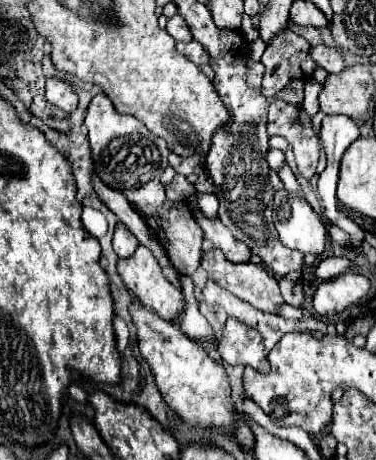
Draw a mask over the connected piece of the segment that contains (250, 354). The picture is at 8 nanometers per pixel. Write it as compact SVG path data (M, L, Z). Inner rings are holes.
M227 319L223 335L219 337L217 351L221 359L229 365L251 365L259 373L269 371L267 353L261 343L261 335L255 331L249 331L243 323L237 323L235 319Z

